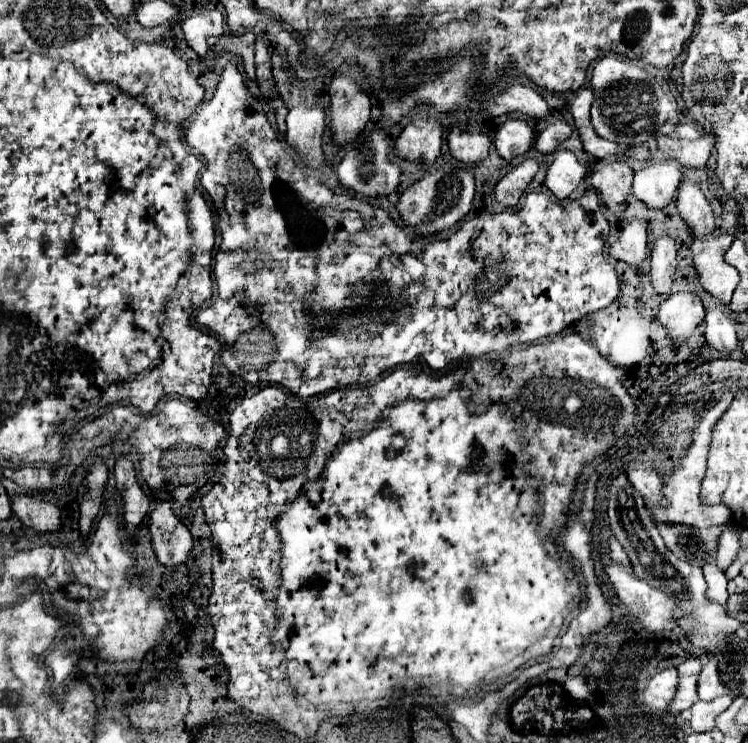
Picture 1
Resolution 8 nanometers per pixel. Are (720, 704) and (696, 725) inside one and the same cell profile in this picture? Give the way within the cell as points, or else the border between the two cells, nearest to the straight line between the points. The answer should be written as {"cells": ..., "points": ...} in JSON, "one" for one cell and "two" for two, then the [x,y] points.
{"cells":"one","points":[[704,710]]}

